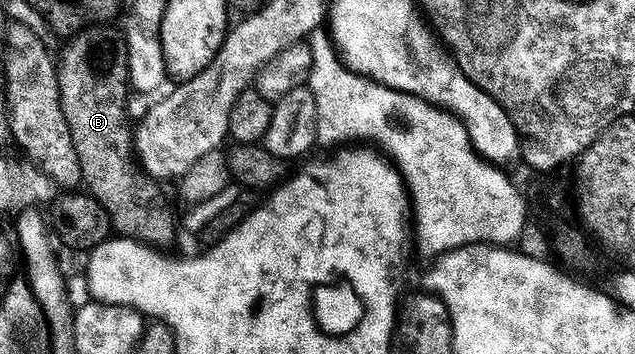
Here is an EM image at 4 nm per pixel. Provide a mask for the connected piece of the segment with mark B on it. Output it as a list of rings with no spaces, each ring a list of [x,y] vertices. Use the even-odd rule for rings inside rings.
[[[101,27],[81,30],[59,57],[61,106],[71,127],[75,155],[79,155],[81,180],[88,196],[105,208],[110,226],[122,238],[133,238],[146,247],[165,247],[161,245],[176,239],[179,221],[173,218],[173,209],[157,186],[160,184],[138,164],[135,137],[125,119],[125,100],[131,94],[126,54],[105,32],[109,31]]]

